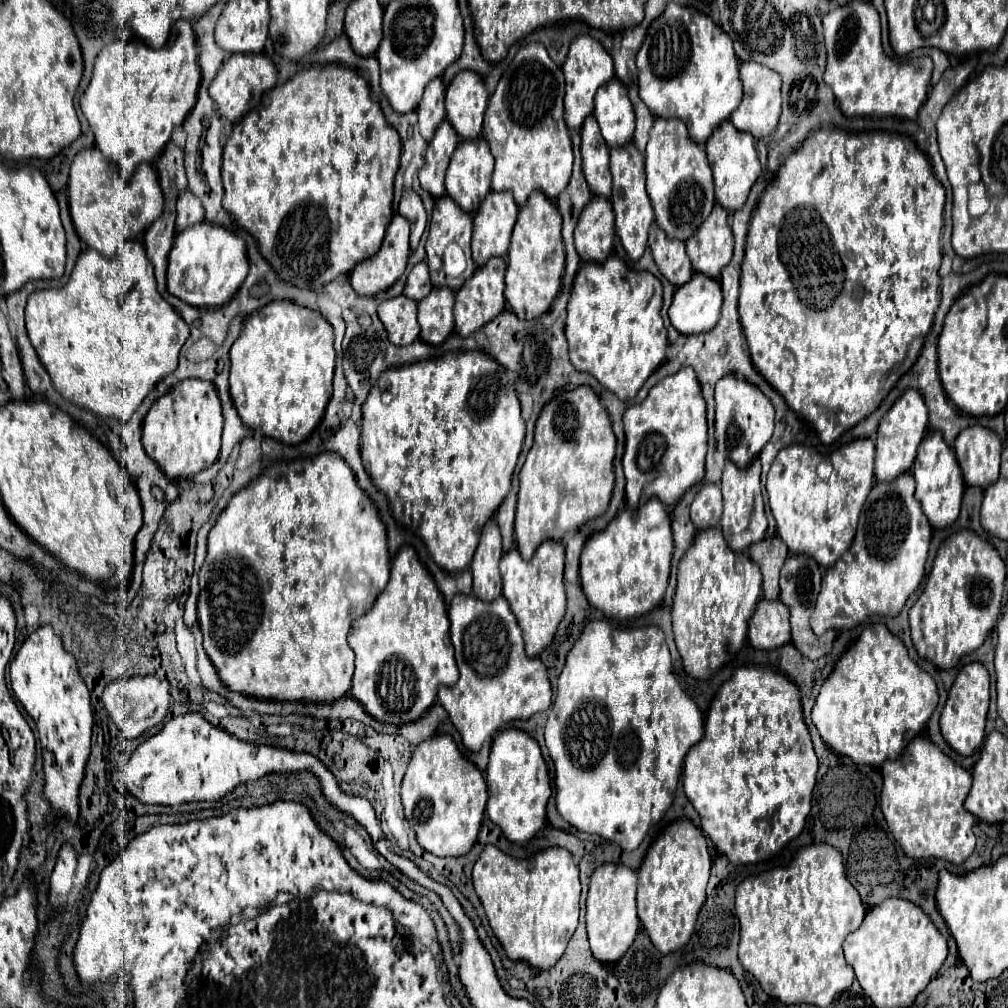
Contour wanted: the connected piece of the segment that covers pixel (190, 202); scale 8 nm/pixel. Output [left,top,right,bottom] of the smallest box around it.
[175,190,205,230]

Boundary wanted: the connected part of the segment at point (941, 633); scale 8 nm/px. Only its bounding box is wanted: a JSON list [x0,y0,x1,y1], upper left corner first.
[909,530,1005,670]

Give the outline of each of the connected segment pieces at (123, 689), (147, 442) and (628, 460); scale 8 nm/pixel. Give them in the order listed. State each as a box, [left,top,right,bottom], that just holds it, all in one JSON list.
[[103,676,169,738],[143,380,223,480],[623,368,707,508]]

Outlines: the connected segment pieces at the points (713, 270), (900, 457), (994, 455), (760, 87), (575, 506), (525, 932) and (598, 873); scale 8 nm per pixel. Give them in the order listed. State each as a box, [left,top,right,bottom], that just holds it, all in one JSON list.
[[685,204,733,278],[875,390,929,482],[953,426,1001,490],[731,62,781,140],[515,386,615,560],[473,844,581,970],[587,864,641,964]]

